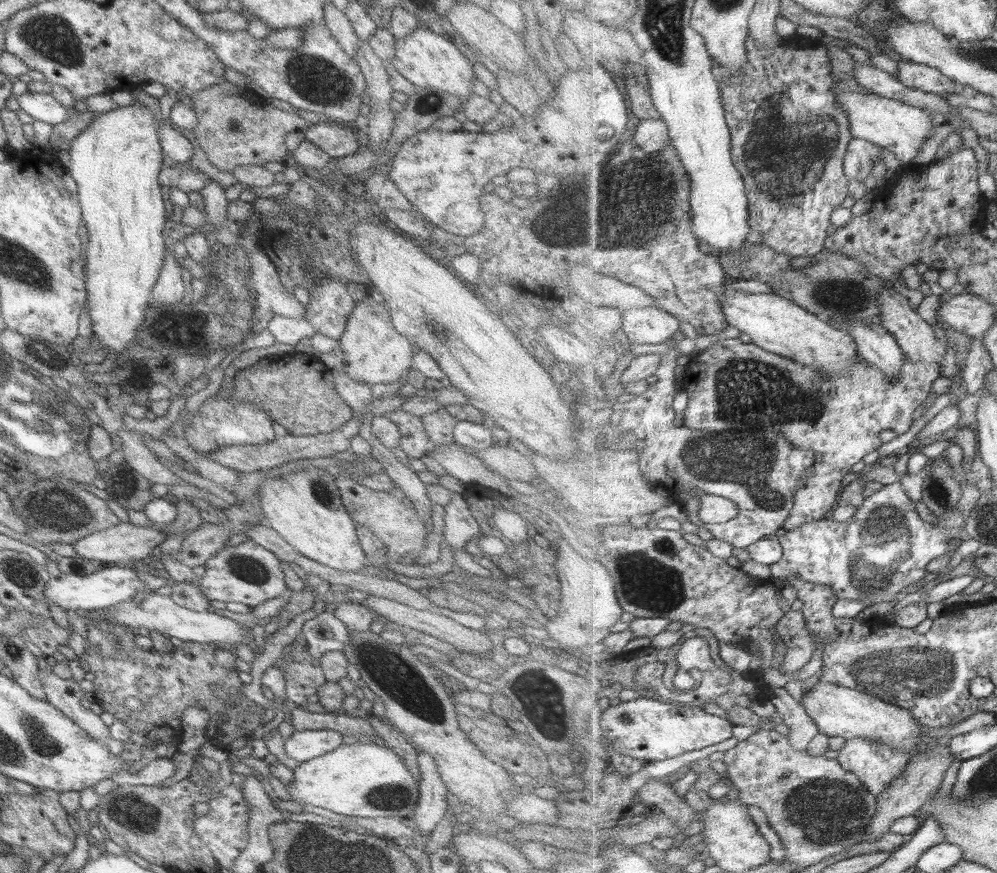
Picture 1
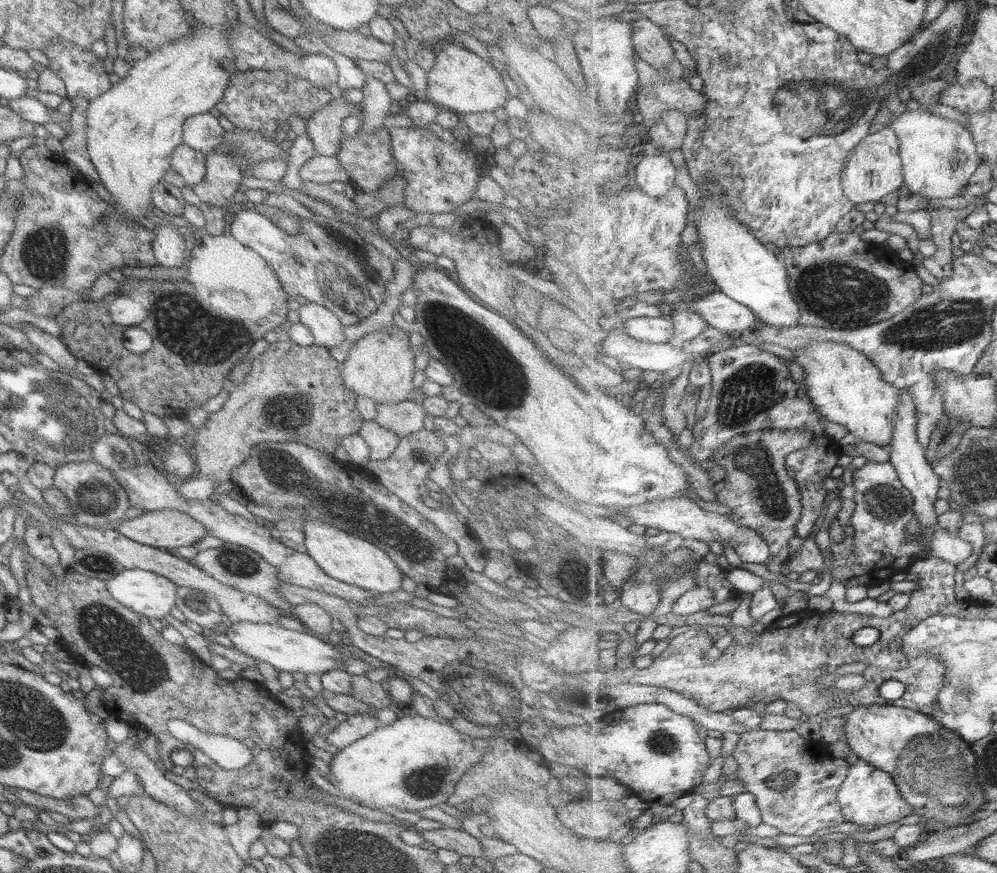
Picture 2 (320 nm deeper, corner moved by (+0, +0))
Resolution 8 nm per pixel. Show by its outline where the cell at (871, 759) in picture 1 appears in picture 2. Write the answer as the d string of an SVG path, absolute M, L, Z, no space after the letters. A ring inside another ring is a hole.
M863 760L849 766L848 778L840 789L838 800L844 808L845 823L855 823L870 831L871 826L874 829L889 826L889 824L895 824L903 818L909 817L909 814L915 813L913 806L909 805L909 802L905 801L901 795L901 790L893 775L881 771Z

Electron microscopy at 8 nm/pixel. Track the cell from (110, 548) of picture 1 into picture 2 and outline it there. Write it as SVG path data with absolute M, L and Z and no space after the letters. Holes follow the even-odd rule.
M171 509L142 512L139 516L126 519L115 530L126 539L161 550L191 546L207 535L199 521L183 514L183 511Z

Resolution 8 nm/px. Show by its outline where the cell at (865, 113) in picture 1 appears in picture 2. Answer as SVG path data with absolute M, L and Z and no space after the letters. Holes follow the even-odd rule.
M924 109L898 114L892 118L889 127L899 135L904 184L913 194L928 199L949 199L962 195L981 163L976 139L969 128Z

